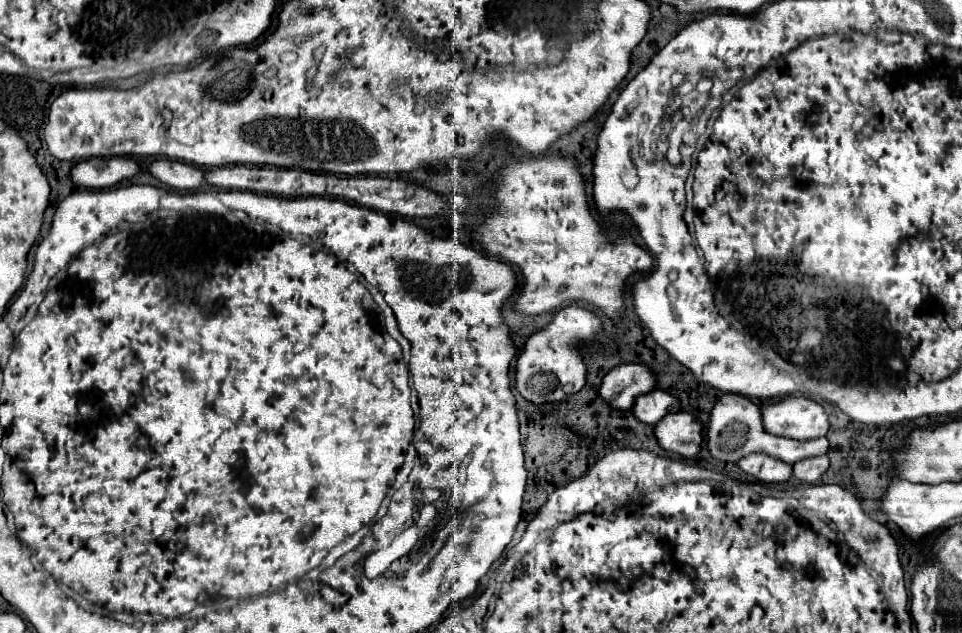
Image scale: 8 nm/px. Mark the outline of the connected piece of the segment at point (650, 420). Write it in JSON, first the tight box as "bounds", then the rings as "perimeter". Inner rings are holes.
{"bounds":[633,390,681,424],"perimeter":[[[651,390],[635,400],[633,412],[645,424],[657,424],[663,416],[681,410],[681,400],[665,390]]]}

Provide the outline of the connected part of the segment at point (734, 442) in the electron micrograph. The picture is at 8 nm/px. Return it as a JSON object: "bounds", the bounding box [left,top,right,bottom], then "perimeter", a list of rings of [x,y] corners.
{"bounds":[707,394,831,464],"perimeter":[[[723,394],[719,398],[715,408],[711,410],[711,422],[709,422],[707,438],[709,438],[711,454],[717,460],[725,460],[725,462],[737,462],[747,454],[763,452],[763,454],[769,454],[773,458],[781,458],[781,460],[787,460],[789,464],[795,464],[803,458],[827,454],[831,448],[827,438],[813,438],[809,442],[797,442],[793,438],[781,438],[781,436],[773,436],[773,434],[765,432],[761,408],[753,400],[739,396],[739,394]]]}

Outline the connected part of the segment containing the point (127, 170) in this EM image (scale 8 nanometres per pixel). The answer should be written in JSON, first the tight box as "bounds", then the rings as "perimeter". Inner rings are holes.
{"bounds":[71,156,139,188],"perimeter":[[[127,156],[89,158],[71,170],[71,178],[75,184],[85,188],[111,188],[117,182],[131,180],[139,174],[139,170],[137,160]]]}

